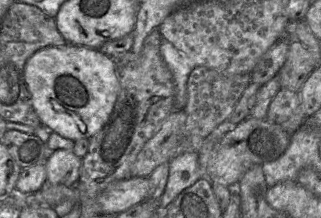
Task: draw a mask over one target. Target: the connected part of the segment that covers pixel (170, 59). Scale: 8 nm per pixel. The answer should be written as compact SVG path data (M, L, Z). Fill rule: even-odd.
M162 38L160 50L174 78L176 87L175 110L183 110L187 103L187 81L196 65L167 39Z

